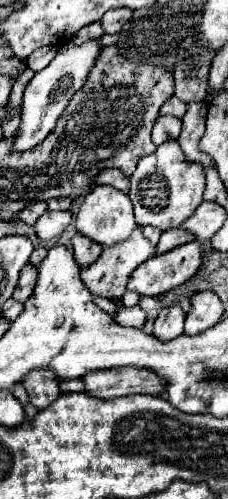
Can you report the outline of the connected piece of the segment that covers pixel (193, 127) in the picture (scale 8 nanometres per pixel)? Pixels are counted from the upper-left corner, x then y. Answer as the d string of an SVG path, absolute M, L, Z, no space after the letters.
M192 102L188 104L188 112L182 118L182 132L178 136L178 144L184 152L184 156L190 162L200 162L202 166L212 164L212 158L204 152L200 152L198 142L204 134L204 122L206 122L206 108L204 102Z

